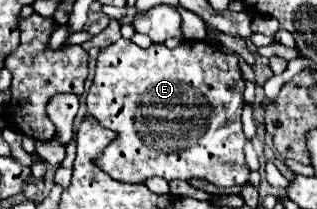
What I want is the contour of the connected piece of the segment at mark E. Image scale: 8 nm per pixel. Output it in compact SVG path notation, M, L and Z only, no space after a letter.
M120 38L108 48L102 48L96 62L94 82L86 100L88 114L118 134L98 158L98 166L102 166L106 174L120 182L146 182L152 176L160 176L168 182L174 178L204 178L218 188L248 182L250 168L244 160L244 144L248 140L240 122L244 80L238 58L232 52L218 50L202 40L184 40L178 48L168 50L164 44L140 48L132 40Z

